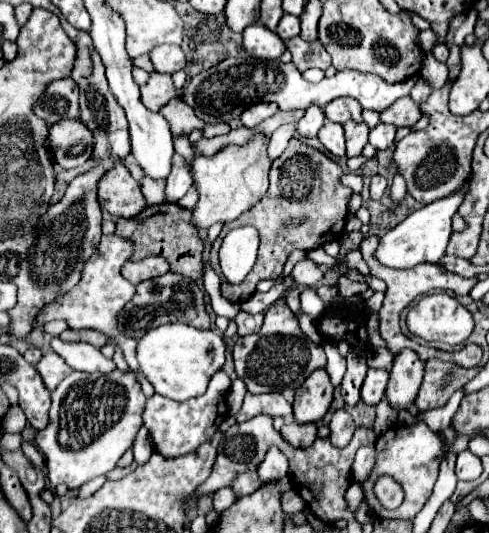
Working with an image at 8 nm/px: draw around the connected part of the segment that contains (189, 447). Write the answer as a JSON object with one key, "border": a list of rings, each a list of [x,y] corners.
{"border":[[[218,371],[212,377],[212,383],[208,385],[208,389],[202,397],[178,403],[178,401],[170,401],[168,397],[160,397],[156,393],[150,399],[146,399],[146,405],[142,411],[142,421],[144,421],[144,427],[150,431],[154,449],[164,457],[166,455],[186,455],[186,453],[194,453],[202,443],[210,441],[212,435],[216,433],[218,425],[224,421],[224,417],[228,413],[226,411],[228,387],[230,387],[228,375],[224,371]]]}

